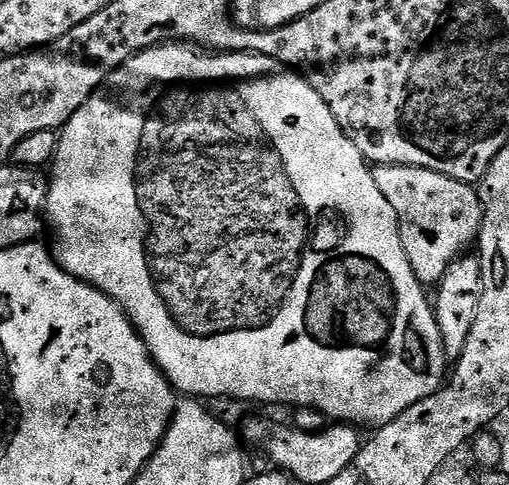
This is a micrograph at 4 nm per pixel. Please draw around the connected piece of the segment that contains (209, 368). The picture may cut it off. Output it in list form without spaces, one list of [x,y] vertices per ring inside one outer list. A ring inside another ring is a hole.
[[[170,42],[159,44],[156,48],[148,48],[142,52],[135,52],[122,68],[109,76],[106,83],[102,84],[84,106],[75,113],[65,127],[60,129],[57,141],[57,155],[52,161],[53,180],[48,181],[45,194],[44,219],[53,227],[53,236],[57,241],[51,244],[51,251],[57,258],[58,264],[75,278],[87,282],[103,294],[107,294],[127,314],[133,323],[133,329],[141,336],[147,346],[154,364],[159,371],[169,379],[170,384],[178,393],[189,398],[232,398],[242,402],[258,400],[261,404],[298,404],[301,408],[318,408],[325,416],[330,416],[330,421],[344,422],[350,426],[370,424],[370,429],[376,430],[381,425],[399,418],[403,410],[415,406],[423,398],[440,392],[447,380],[447,361],[443,350],[443,338],[439,334],[437,314],[434,305],[425,297],[426,289],[417,280],[415,270],[411,270],[411,262],[403,250],[403,242],[397,225],[395,210],[391,210],[391,202],[379,194],[379,186],[375,186],[375,178],[367,163],[365,155],[343,134],[339,122],[335,122],[335,114],[319,98],[319,94],[310,84],[297,75],[296,72],[266,56],[256,56],[254,52],[219,52],[212,53],[185,42]]]

